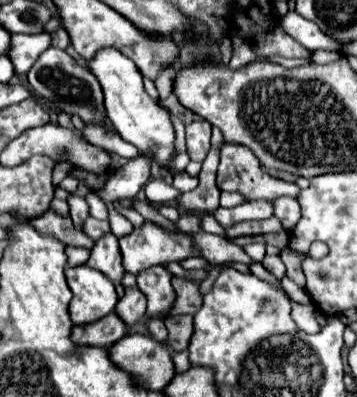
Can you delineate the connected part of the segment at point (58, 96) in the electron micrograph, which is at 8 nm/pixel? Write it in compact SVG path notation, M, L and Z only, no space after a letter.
M50 47L42 53L42 57L32 65L28 71L28 83L44 103L54 107L56 111L66 111L66 113L76 113L86 125L102 125L106 133L112 133L108 125L104 123L106 119L106 107L104 107L104 93L100 87L100 81L96 75L90 71L90 67L82 67L76 63L74 57L70 57L66 51Z

